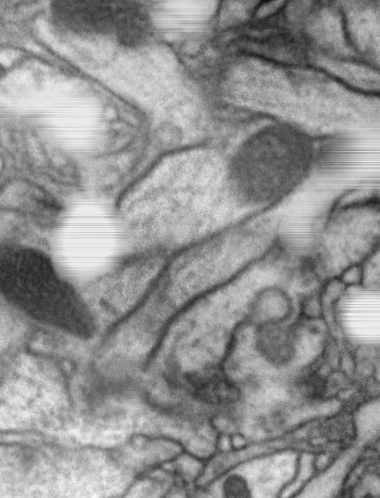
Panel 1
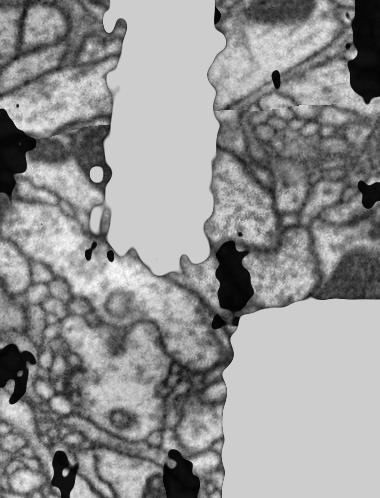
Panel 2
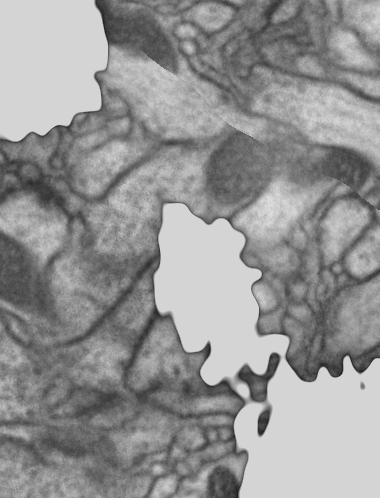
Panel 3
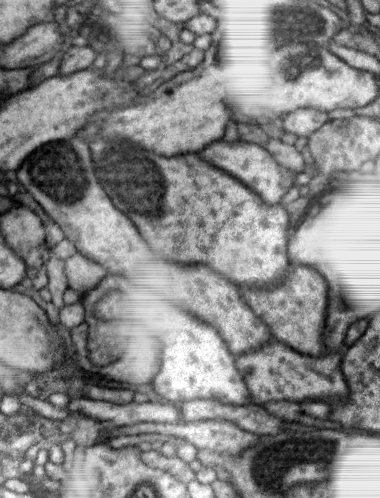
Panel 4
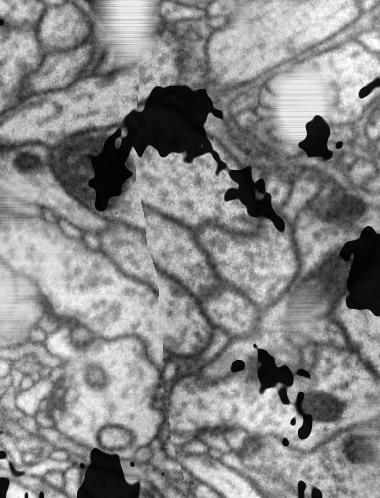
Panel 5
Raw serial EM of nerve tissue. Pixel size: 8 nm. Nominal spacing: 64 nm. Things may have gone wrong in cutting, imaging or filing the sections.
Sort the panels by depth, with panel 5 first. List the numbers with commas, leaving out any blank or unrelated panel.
5, 2, 1, 3, 4

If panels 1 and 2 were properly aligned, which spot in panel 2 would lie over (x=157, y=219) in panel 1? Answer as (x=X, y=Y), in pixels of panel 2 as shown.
(x=236, y=217)

